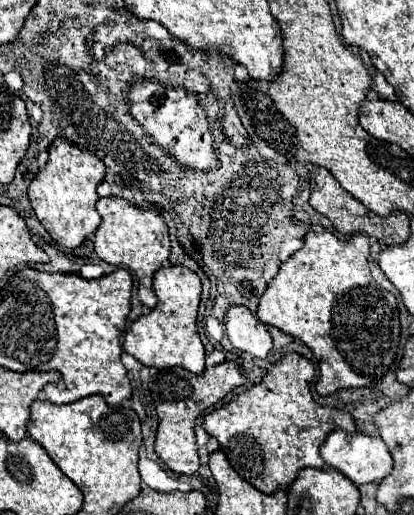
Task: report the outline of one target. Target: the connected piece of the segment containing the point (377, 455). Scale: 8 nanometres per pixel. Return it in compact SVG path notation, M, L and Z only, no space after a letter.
M333 430L329 438L325 440L325 444L321 446L321 458L325 460L329 468L339 470L343 476L347 476L357 486L369 484L369 482L379 484L381 478L385 478L393 470L393 458L387 446L383 444L383 440L379 436L365 436L359 432L345 434L343 430Z

